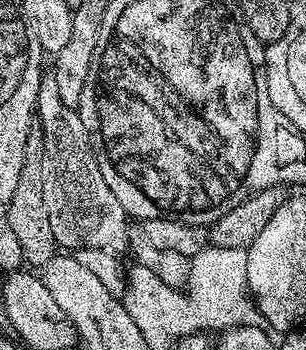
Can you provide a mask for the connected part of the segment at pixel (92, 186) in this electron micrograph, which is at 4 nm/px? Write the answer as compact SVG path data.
M45 75L41 78L41 86L39 87L39 95L37 96L37 112L36 120L41 126L41 134L43 135L43 199L47 203L47 215L51 219L51 231L55 235L58 246L65 251L78 251L81 249L93 248L99 251L114 253L116 255L123 254L125 249L130 248L129 234L131 232L130 218L123 211L123 207L119 203L119 199L115 199L115 195L111 195L111 187L107 187L107 179L103 179L103 171L99 171L99 163L97 156L93 153L93 145L89 141L89 132L87 127L83 127L83 119L80 112L71 107L67 107L67 103L63 103L63 99L59 99L59 91L55 87L55 79L51 75Z

